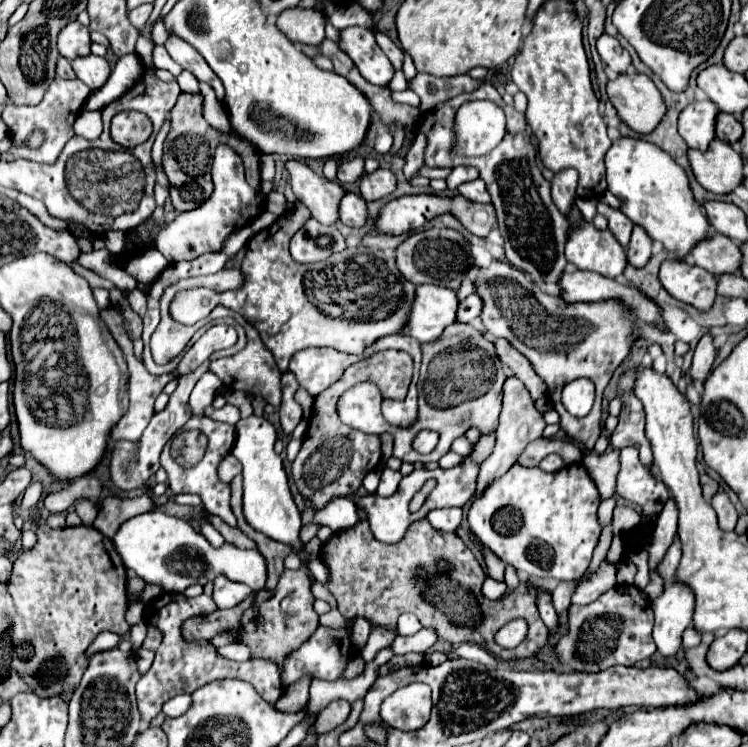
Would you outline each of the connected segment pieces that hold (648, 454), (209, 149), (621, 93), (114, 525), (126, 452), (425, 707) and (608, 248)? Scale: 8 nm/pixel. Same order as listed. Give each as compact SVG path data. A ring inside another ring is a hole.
M626 370L618 382L618 394L624 394L624 398L622 398L620 422L610 436L610 444L614 448L638 444L642 464L650 466L652 464L652 448L650 448L650 442L646 440L646 434L644 434L646 416L644 416L642 402L634 396L634 384L636 384L634 370Z
M180 94L174 108L170 110L170 132L164 142L164 172L170 180L170 200L176 208L176 212L186 212L194 210L200 204L204 204L214 186L210 178L210 162L214 156L214 150L218 144L228 144L232 146L234 152L240 156L246 156L246 178L252 180L248 182L254 188L260 188L260 170L258 170L258 154L252 144L248 144L244 138L240 138L236 132L232 134L220 134L214 130L202 116L202 94ZM232 140L232 142L228 142Z
M620 74L616 80L608 82L606 90L618 116L638 134L654 132L656 124L666 114L666 104L658 88L644 74Z
M142 494L138 498L106 498L98 510L98 518L94 522L94 528L100 530L104 536L112 538L114 532L132 516L150 512L154 508L154 502L150 494Z
M202 364L202 366L198 366L194 372L184 374L184 376L178 376L178 390L170 396L168 406L166 406L162 412L158 412L158 414L152 416L148 428L144 430L144 434L140 436L140 440L138 440L136 444L124 442L124 440L116 442L116 446L114 446L114 450L112 450L112 460L110 460L110 474L112 474L112 480L114 480L114 484L116 484L118 488L122 488L122 490L142 488L142 486L148 482L148 478L150 478L152 474L156 474L156 470L160 468L160 460L158 460L158 458L160 458L160 452L162 452L164 444L190 420L188 398L190 398L190 392L192 392L194 384L198 382L198 378L200 378L206 370L208 370L208 364ZM132 452L136 454L136 460L134 460L134 462L132 462Z
M422 682L408 684L382 702L384 722L402 731L414 731L422 728L432 710L430 686Z
M576 204L572 206L568 220L572 224L572 230L570 230L568 240L566 240L566 260L576 264L580 270L598 272L598 274L608 276L608 278L620 276L628 262L626 262L626 254L624 254L622 246L618 244L618 240L614 238L614 234L610 230L596 230L592 222L586 222L582 218L582 214L580 214Z

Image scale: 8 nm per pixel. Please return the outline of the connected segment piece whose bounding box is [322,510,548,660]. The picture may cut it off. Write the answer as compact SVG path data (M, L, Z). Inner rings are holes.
M358 510L360 522L334 532L334 536L330 536L330 540L324 544L322 548L322 556L324 562L330 568L330 582L326 584L326 588L336 596L338 600L338 610L346 620L354 620L354 618L366 618L372 624L380 624L380 626L396 626L396 620L400 614L404 612L412 612L418 616L420 624L426 628L436 628L438 636L448 640L450 644L462 644L462 642L474 642L484 646L488 652L492 652L496 658L502 660L516 660L516 658L530 658L534 654L538 654L542 650L542 646L548 640L548 628L542 624L540 616L538 616L538 608L534 604L534 596L532 594L520 594L520 592L512 592L512 596L498 600L498 602L490 602L482 596L480 588L482 588L482 580L478 580L478 568L482 568L478 564L478 560L474 558L472 550L460 540L460 536L456 532L438 532L430 526L430 522L418 520L414 524L410 524L410 528L406 530L404 538L396 544L382 544L374 538L374 534L370 532L368 520L364 518L366 512ZM514 618L524 618L528 622L528 634L524 638L522 644L518 644L512 650L500 648L494 640L494 632L498 632L498 628L502 628L502 624L508 624Z

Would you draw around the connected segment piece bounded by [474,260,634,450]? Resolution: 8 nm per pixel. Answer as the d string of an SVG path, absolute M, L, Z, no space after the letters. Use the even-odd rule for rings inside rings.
M492 260L488 268L480 270L480 276L474 278L474 286L476 294L482 298L482 330L496 338L506 338L532 362L538 376L548 384L548 398L562 418L560 426L568 436L584 442L584 446L592 450L600 436L602 392L614 370L630 352L628 334L634 330L634 326L624 320L628 310L616 300L568 304L560 296L542 292L528 282L522 270L516 270L500 260ZM576 378L590 378L596 386L594 406L584 418L572 416L560 400L562 388Z

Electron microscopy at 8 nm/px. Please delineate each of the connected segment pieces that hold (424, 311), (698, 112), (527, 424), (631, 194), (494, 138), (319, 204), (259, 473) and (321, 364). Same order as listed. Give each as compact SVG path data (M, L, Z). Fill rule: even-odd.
M422 284L416 288L406 330L418 342L434 342L448 324L456 322L456 308L458 298L454 290Z
M694 102L682 110L678 120L678 132L690 148L706 150L708 144L716 138L716 116L718 108L714 102Z
M508 378L504 384L504 402L502 402L502 412L500 412L500 424L496 428L496 446L494 452L482 462L480 474L478 474L478 486L476 486L476 496L480 496L498 476L502 476L520 456L520 452L526 448L528 442L536 440L542 436L546 428L546 422L542 414L534 408L534 400L530 398L530 392L518 378Z
M636 138L614 142L606 154L606 180L608 190L624 202L622 212L678 260L684 260L698 242L712 236L710 222L692 196L686 172L656 144Z
M466 102L456 114L454 152L482 156L496 148L504 136L504 112L492 102Z
M288 160L286 170L296 198L310 210L310 214L322 224L336 224L338 204L344 196L344 188L338 182L330 182L318 176L300 160Z
M250 416L236 424L236 444L232 454L242 462L244 470L244 516L252 528L270 536L272 540L290 544L296 554L304 550L304 542L300 540L302 514L294 504L288 474L284 470L282 458L274 452L276 430L274 426L260 416Z
M304 348L292 356L290 370L296 374L302 388L306 388L312 396L318 396L344 374L346 366L358 360L360 356L332 348Z

